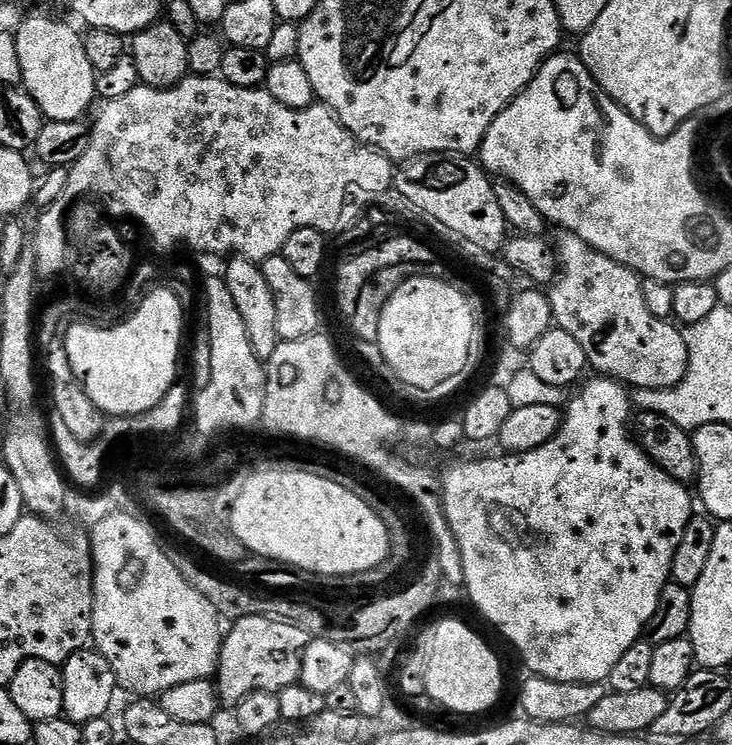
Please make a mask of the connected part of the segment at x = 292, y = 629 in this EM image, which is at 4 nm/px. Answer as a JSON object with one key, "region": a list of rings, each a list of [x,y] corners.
{"region":[[[252,616],[231,625],[232,633],[229,631],[225,635],[224,644],[220,647],[218,669],[218,691],[225,705],[235,706],[251,692],[278,694],[300,680],[310,633],[296,624],[299,623],[288,618]]]}

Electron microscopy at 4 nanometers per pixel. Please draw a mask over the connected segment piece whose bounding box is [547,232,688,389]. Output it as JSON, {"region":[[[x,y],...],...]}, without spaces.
{"region":[[[564,232],[561,237],[561,240],[554,244],[554,251],[560,263],[559,275],[552,281],[547,293],[548,301],[552,304],[555,327],[578,338],[582,350],[586,350],[589,365],[593,369],[597,368],[601,377],[618,380],[633,389],[678,386],[688,369],[688,347],[684,341],[684,332],[675,323],[655,317],[650,312],[646,306],[646,298],[643,297],[644,280],[640,273],[614,262],[614,258],[606,254],[594,251],[572,232]]]}

